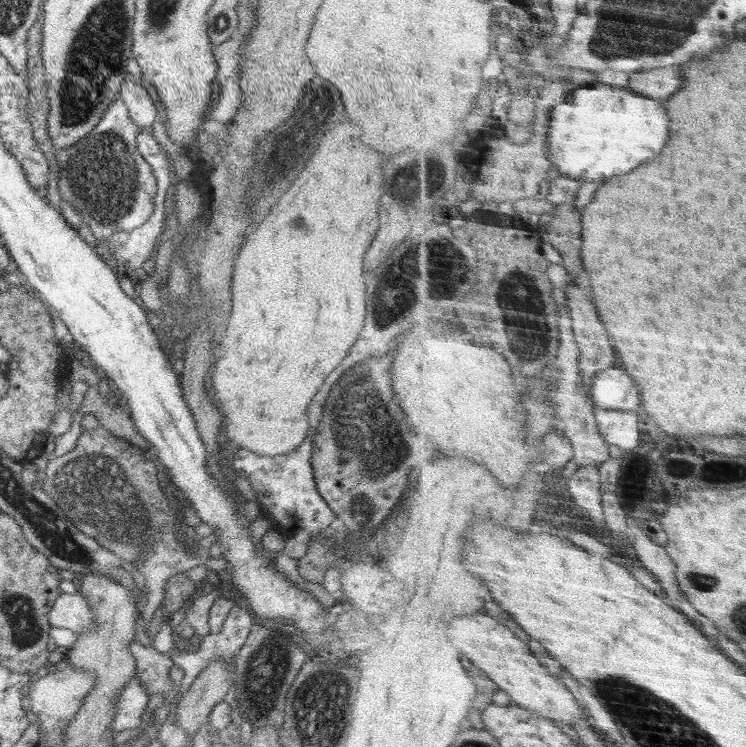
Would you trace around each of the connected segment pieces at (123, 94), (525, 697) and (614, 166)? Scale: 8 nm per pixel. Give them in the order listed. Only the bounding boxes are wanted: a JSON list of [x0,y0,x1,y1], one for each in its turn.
[[120,78,159,128],[450,612,590,726],[546,83,672,182]]

